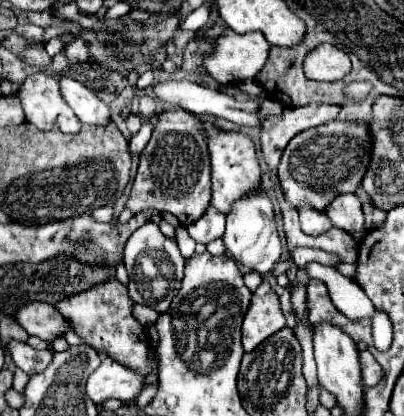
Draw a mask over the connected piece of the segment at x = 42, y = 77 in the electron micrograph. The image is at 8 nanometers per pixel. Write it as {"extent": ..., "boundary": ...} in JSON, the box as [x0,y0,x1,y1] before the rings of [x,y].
{"extent":[18,73,82,133],"boundary":[[[34,73],[30,77],[26,77],[26,81],[22,83],[22,87],[18,89],[18,97],[20,97],[20,103],[22,103],[22,109],[24,109],[24,115],[26,115],[26,121],[36,125],[38,129],[42,131],[50,131],[52,127],[58,127],[62,133],[80,133],[82,129],[82,123],[80,119],[74,115],[74,111],[66,105],[62,93],[60,93],[60,79],[64,77],[66,73],[60,73],[60,75],[48,75],[48,73]]]}

